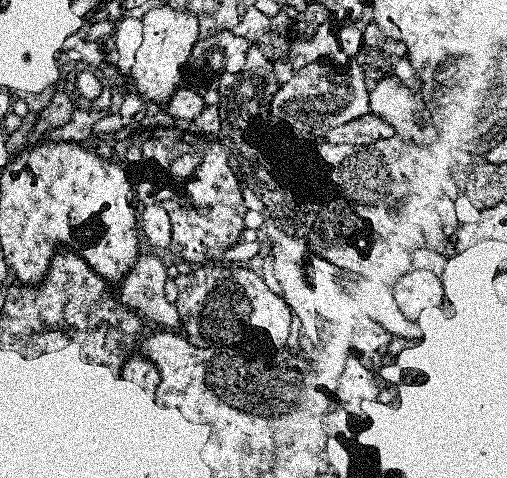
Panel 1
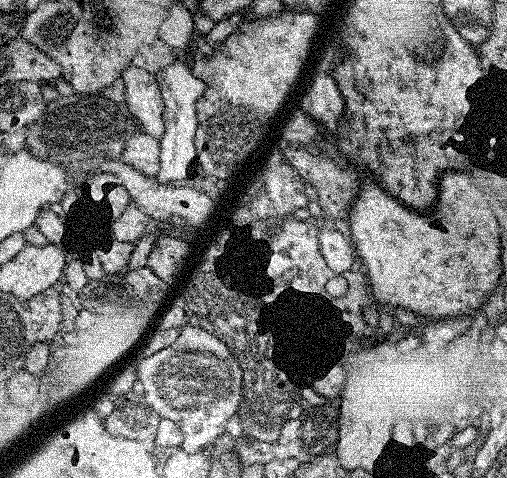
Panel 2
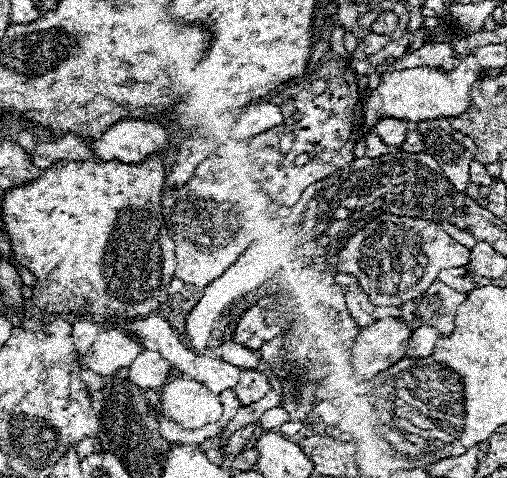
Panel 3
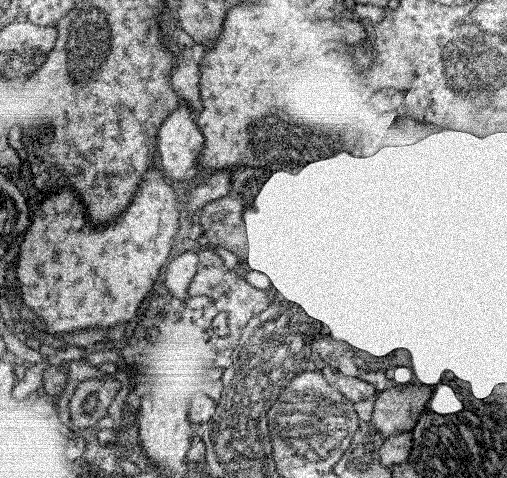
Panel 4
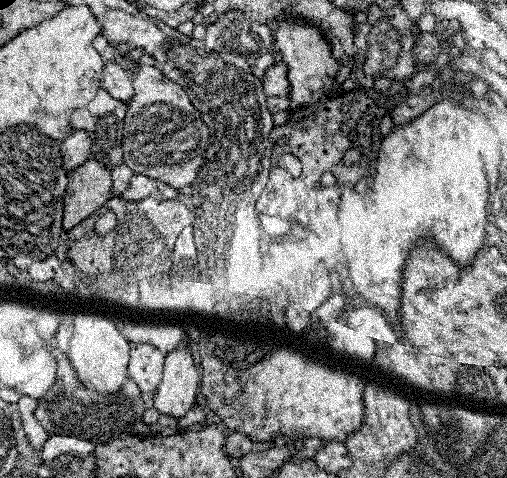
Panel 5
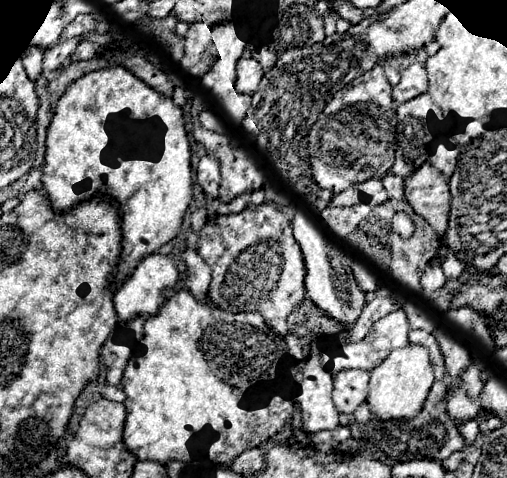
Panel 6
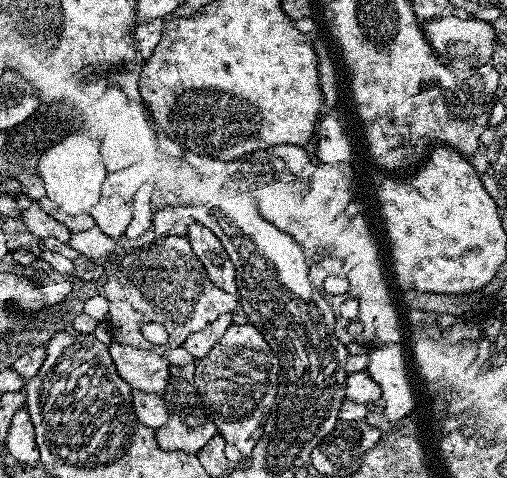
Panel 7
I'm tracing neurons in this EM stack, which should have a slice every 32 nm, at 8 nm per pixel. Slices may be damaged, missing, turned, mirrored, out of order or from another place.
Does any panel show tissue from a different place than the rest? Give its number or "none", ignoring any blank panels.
none

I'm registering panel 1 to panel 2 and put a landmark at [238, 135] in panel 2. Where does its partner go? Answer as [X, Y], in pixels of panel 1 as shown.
[267, 392]

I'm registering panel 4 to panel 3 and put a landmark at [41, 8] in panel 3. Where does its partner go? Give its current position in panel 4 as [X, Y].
[43, 54]

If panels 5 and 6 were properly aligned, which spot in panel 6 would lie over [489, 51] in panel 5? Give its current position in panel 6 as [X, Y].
[84, 13]

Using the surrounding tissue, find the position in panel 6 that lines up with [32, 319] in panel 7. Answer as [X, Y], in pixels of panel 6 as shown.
[493, 301]

